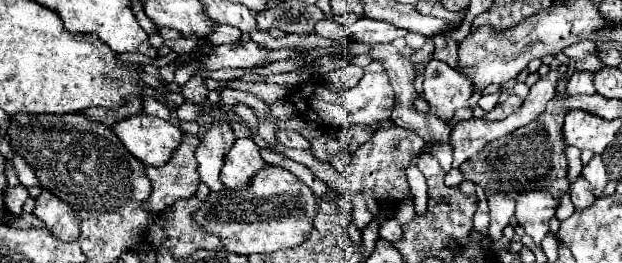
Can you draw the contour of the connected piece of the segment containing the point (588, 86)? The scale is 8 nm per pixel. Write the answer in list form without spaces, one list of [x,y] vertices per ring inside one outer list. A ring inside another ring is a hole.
[[[573,72],[573,76],[569,78],[565,92],[571,96],[577,94],[595,94],[595,86],[591,82],[591,72]]]

